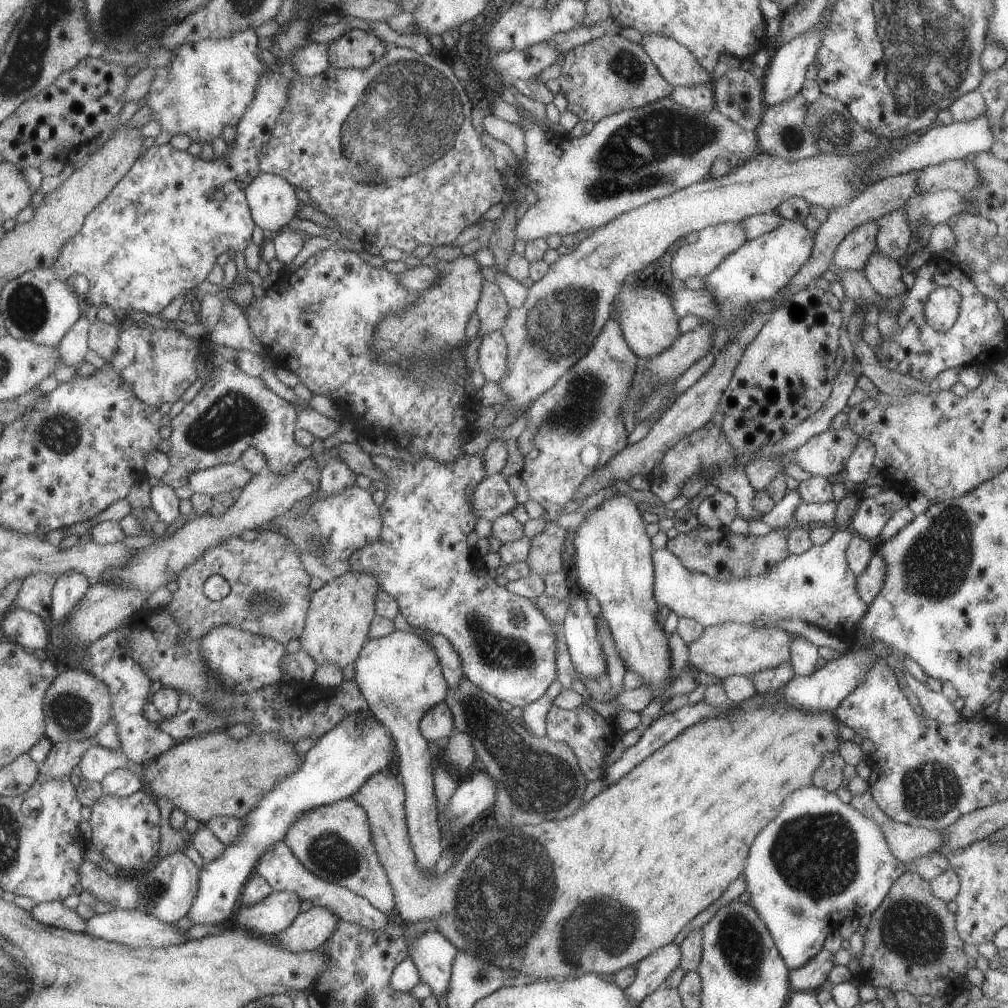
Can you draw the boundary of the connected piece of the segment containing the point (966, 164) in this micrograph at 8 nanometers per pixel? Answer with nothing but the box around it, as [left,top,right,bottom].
[917,158,981,194]

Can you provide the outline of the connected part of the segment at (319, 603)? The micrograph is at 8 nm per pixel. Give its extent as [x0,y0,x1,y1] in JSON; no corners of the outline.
[298,569,379,670]

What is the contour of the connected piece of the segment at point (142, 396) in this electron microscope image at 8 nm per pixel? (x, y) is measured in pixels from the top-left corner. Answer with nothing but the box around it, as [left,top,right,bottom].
[110,323,201,408]

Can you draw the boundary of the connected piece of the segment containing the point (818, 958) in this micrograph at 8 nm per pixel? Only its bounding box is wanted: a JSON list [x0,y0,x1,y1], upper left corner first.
[788,949,833,991]

